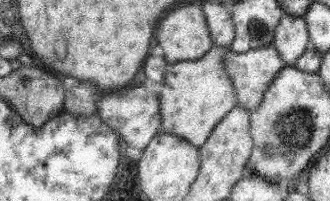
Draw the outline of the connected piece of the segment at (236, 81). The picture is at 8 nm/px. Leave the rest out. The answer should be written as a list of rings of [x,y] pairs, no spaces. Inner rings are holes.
[[[273,43],[245,53],[227,55],[223,65],[238,95],[238,105],[243,109],[254,112],[262,103],[271,80],[285,68],[281,56]]]

